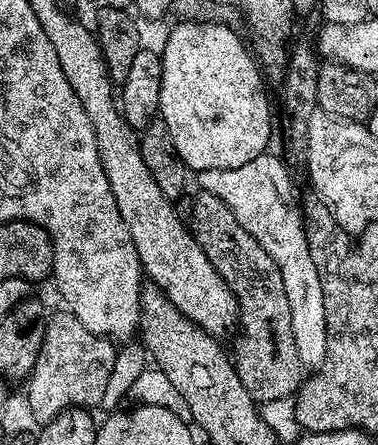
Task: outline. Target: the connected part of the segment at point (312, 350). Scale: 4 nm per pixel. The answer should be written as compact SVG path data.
M267 152L256 160L248 160L248 164L240 164L240 168L199 170L196 178L205 193L220 196L220 200L228 204L232 216L236 216L239 224L258 241L260 248L272 256L284 280L284 296L288 296L296 352L303 367L313 372L326 359L328 328L324 320L324 292L320 288L320 272L316 272L308 248L303 207L300 202L298 206L290 174L286 171L287 163L279 155L278 158L273 152Z

